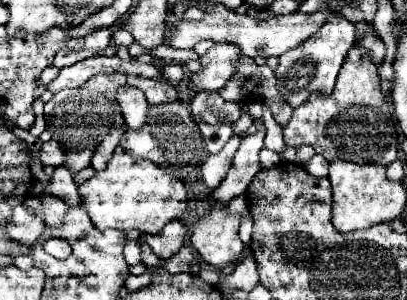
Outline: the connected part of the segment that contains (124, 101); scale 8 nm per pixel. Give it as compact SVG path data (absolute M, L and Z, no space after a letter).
M123 86L123 88L117 92L117 100L119 100L119 106L121 106L121 110L123 110L125 124L127 124L131 130L137 130L137 128L145 126L149 102L145 102L145 94L143 94L139 88Z

